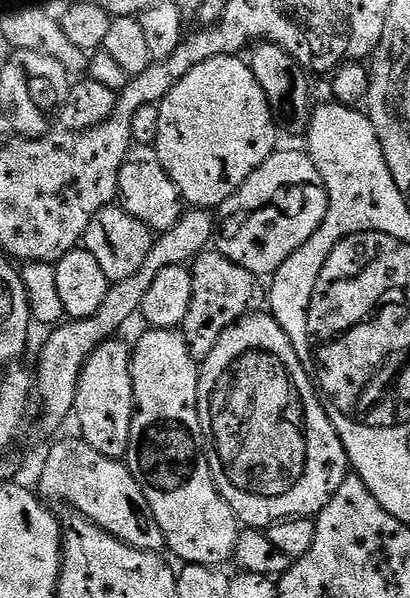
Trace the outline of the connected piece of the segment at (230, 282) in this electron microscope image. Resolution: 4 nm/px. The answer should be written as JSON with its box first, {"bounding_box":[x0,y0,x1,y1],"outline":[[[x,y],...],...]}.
{"bounding_box":[181,251,265,363],"outline":[[[207,251],[196,257],[190,271],[193,295],[189,303],[189,315],[185,315],[181,332],[195,360],[202,363],[230,325],[235,325],[243,317],[258,314],[262,305],[264,308],[265,285],[260,278],[245,271],[245,267],[237,267],[237,263],[218,251]]]}

